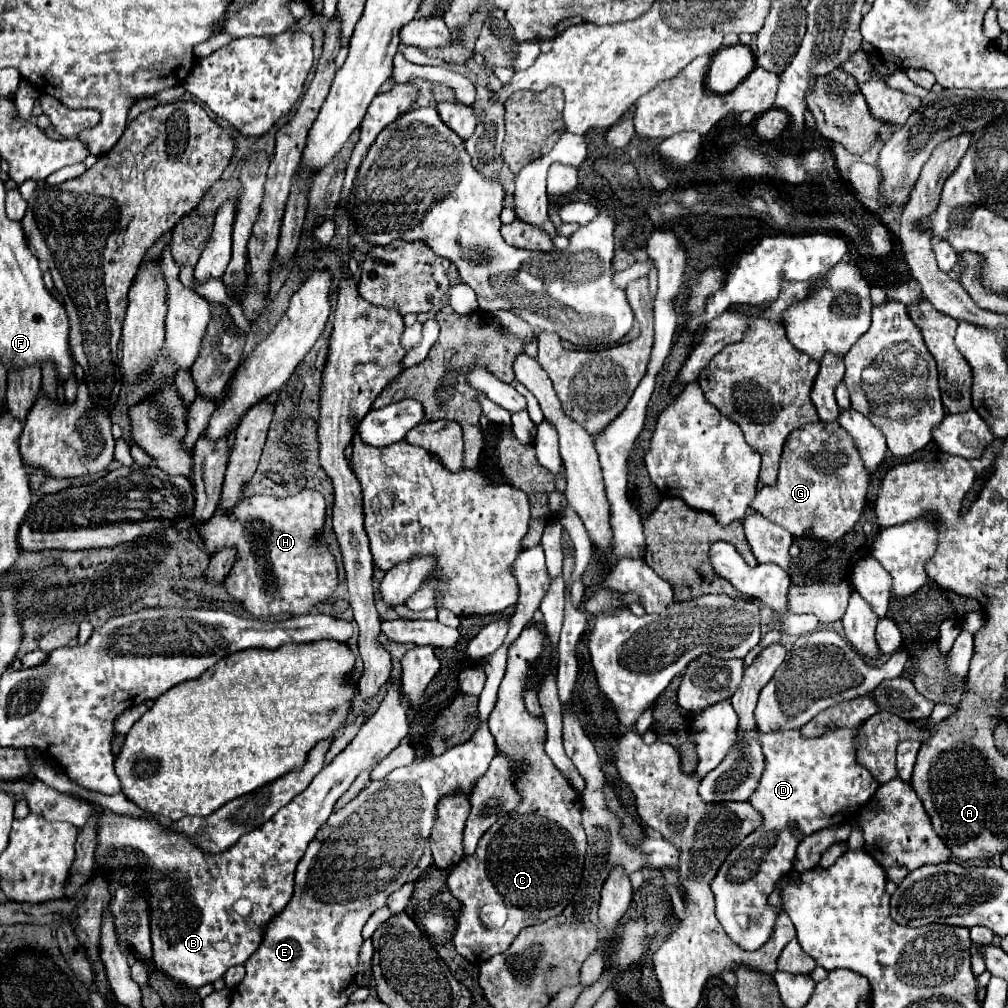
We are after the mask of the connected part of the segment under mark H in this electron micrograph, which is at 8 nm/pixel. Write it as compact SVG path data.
M302 489L298 495L286 499L264 495L242 499L228 515L216 511L198 533L206 541L210 555L224 547L238 549L238 561L226 575L226 589L230 597L242 603L252 615L306 615L318 601L330 599L338 583L332 553L326 545L314 541L322 531L324 517L324 497L318 491Z

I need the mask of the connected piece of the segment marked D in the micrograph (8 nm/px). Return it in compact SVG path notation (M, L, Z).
M832 729L812 739L800 731L758 735L766 767L748 803L762 813L764 823L730 851L716 881L712 881L716 917L728 937L744 951L760 949L774 933L778 909L770 907L768 895L774 891L776 879L792 871L794 853L800 843L792 827L812 835L834 825L836 813L838 823L846 823L876 793L880 783L856 761L856 733L856 729Z

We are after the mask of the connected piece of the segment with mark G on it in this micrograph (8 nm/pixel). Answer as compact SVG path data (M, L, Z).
M824 421L808 423L808 427L794 431L786 439L778 481L774 487L764 487L756 493L752 501L752 509L756 509L768 521L790 531L792 537L814 537L824 541L838 541L862 517L868 483L870 483L870 475L862 467L860 453L856 451L852 439L848 439L844 427L840 427L840 423L824 423Z

